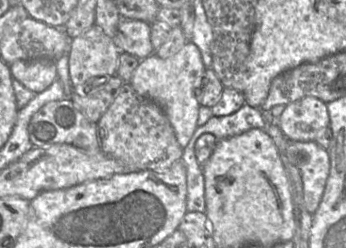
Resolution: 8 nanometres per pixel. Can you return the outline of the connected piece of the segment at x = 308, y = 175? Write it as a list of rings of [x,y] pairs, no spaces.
[[[289,140],[284,162],[291,163],[300,171],[304,203],[308,212],[314,214],[321,202],[330,171],[328,150],[315,141]]]

